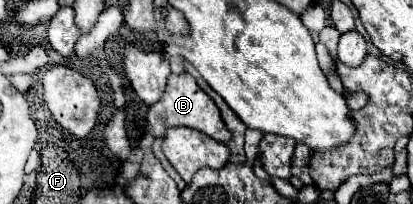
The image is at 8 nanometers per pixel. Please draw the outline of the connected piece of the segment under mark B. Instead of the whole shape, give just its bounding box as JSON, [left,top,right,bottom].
[146,73,230,143]

